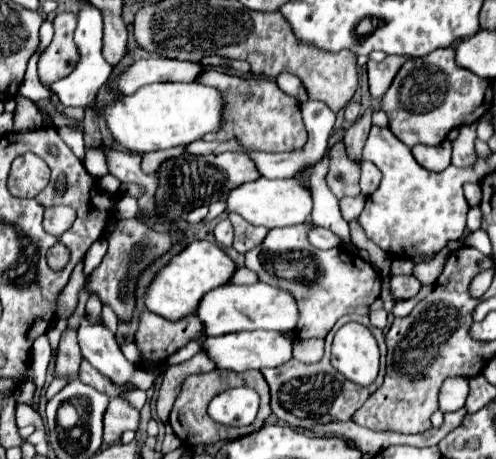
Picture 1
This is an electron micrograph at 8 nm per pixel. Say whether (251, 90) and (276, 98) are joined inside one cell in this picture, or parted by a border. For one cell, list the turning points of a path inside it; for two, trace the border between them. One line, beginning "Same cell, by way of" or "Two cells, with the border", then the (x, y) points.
Same cell, by way of (260, 88)

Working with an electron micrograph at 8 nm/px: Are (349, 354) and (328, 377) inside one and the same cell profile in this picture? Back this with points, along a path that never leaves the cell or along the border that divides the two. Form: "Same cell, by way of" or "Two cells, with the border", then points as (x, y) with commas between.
Two cells, with the border (333, 338), (333, 343), (331, 344), (332, 367), (353, 384), (367, 387), (376, 381), (380, 366), (381, 354), (376, 338), (372, 333)

